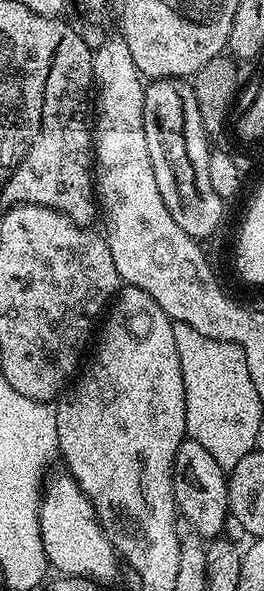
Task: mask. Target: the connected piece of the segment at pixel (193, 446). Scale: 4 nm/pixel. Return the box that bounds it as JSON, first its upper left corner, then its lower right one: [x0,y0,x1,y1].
[173,440,230,539]

